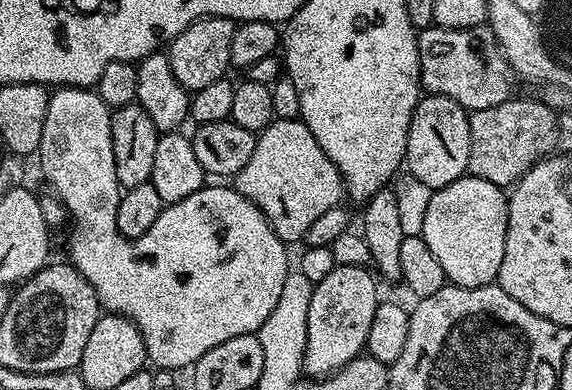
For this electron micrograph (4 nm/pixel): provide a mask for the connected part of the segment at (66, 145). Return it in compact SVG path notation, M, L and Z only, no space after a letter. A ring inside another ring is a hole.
M87 87L56 88L49 97L47 121L43 121L43 137L39 148L41 171L45 174L46 181L49 182L48 190L56 195L65 206L68 218L71 220L71 227L73 223L73 232L69 235L68 262L76 271L84 274L86 281L95 289L95 293L99 296L99 302L106 312L127 317L137 326L143 337L148 362L153 363L154 368L165 368L177 373L181 371L180 367L192 368L193 364L199 361L199 357L203 357L203 353L207 353L207 349L215 349L215 345L223 345L223 341L231 341L231 337L254 334L261 328L263 321L267 321L267 317L271 317L271 309L275 309L275 304L279 301L283 289L283 281L287 281L291 270L289 255L285 252L288 251L287 244L277 236L275 229L271 229L265 214L251 201L247 201L247 197L240 195L236 186L233 185L229 185L229 187L212 187L212 185L201 187L195 193L191 193L191 197L183 197L183 201L170 203L161 210L159 221L155 221L155 225L151 225L151 229L147 229L147 233L143 233L143 237L135 237L134 239L123 237L119 233L117 210L113 207L113 182L117 179L115 177L115 157L105 157L105 115L110 110L111 108L106 104L97 107L96 90Z

